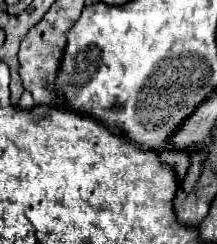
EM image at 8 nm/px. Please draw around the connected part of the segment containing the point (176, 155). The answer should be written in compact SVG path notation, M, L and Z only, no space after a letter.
M168 148L160 152L162 160L168 162L168 165L176 168L178 178L184 178L184 174L186 174L188 168L190 168L190 156L188 156L188 154L190 154L188 150L184 152L184 150L168 150Z

